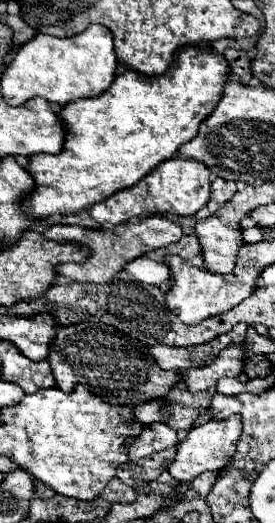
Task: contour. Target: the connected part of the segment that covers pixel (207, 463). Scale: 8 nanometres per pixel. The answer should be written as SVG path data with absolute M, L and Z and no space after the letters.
M233 414L225 420L209 420L207 424L191 428L187 432L187 438L179 444L175 460L169 464L169 474L181 484L189 484L207 470L225 468L225 464L229 464L231 456L235 454L239 436L241 436L241 416L239 414Z

